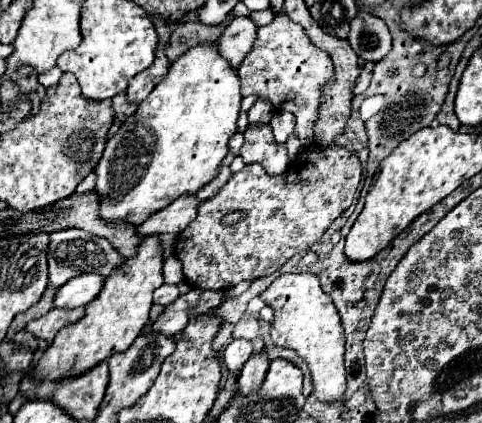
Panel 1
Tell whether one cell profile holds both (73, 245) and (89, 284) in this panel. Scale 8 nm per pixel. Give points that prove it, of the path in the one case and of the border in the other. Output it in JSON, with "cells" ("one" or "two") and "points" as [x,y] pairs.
{"cells":"two","points":[[57,288],[61,288],[61,285],[68,283],[70,280],[73,280],[73,277],[78,277],[82,274],[96,273],[106,278]]}

